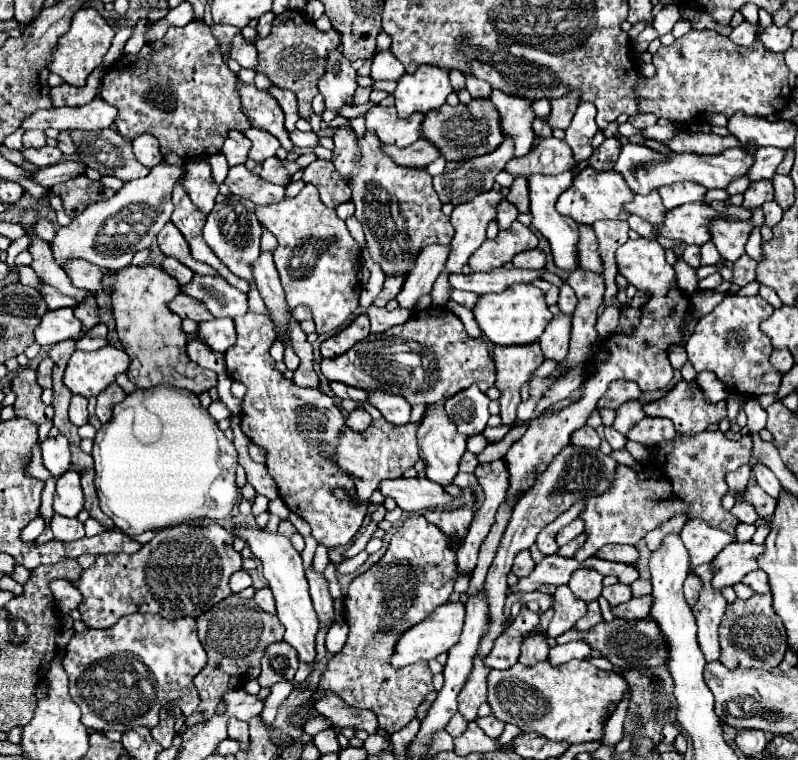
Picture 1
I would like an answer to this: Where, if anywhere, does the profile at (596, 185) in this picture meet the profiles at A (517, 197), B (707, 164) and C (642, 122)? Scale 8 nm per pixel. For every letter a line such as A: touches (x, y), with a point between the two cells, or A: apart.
A: apart
B: touches (624, 179)
C: apart

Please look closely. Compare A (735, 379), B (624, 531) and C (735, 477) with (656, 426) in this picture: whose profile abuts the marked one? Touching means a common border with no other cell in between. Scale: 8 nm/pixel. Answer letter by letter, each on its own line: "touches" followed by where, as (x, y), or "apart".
A: apart
B: touches (663, 441)
C: apart

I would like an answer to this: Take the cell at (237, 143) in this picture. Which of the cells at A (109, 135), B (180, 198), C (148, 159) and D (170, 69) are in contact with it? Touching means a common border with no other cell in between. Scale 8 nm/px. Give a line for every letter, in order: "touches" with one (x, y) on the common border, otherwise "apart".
A: apart
B: apart
C: apart
D: touches (227, 135)

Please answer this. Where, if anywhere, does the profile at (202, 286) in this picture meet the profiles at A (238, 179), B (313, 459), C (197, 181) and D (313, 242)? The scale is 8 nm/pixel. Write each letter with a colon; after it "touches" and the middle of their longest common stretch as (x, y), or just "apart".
A: apart
B: touches (241, 315)
C: apart
D: apart

